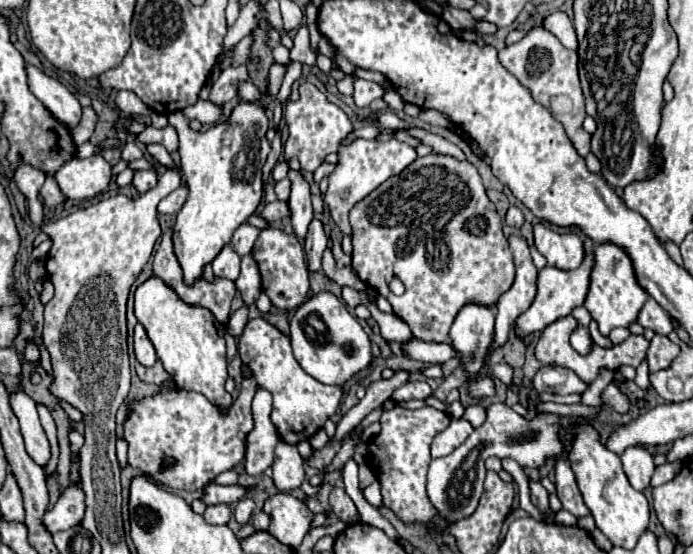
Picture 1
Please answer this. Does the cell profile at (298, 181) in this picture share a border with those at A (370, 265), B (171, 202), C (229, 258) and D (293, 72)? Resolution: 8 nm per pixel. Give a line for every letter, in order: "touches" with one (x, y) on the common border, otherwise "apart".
A: apart
B: apart
C: apart
D: apart

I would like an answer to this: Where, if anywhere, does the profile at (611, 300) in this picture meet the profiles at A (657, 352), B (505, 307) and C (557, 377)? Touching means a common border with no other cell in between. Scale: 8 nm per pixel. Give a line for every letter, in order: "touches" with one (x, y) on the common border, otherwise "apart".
A: apart
B: apart
C: apart

